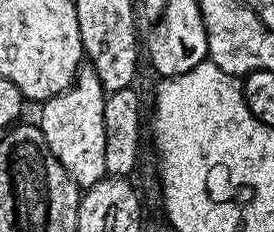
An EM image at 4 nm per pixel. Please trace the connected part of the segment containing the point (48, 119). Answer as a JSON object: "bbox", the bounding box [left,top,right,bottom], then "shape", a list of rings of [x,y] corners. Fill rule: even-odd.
{"bbox":[36,66,108,190],"shape":[[[83,66],[78,76],[70,83],[70,88],[52,98],[41,101],[42,117],[36,120],[38,128],[48,142],[48,150],[68,170],[68,174],[85,190],[96,186],[96,182],[107,179],[104,162],[104,106],[108,93],[100,86],[93,68]]]}

